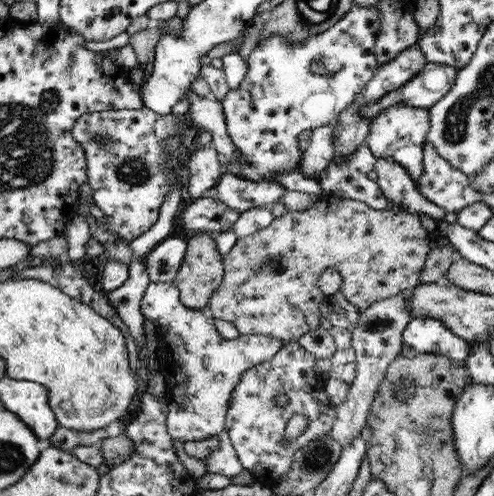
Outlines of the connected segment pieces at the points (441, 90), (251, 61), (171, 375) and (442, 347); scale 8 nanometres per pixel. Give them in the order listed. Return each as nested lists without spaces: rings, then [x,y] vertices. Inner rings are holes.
[[[427,62],[418,75],[415,75],[401,88],[370,102],[360,108],[360,117],[374,119],[382,110],[392,105],[408,105],[428,109],[442,96],[450,93],[457,78],[457,69],[453,66]]]
[[[353,7],[332,29],[316,34],[302,42],[290,42],[282,34],[261,40],[248,57],[248,74],[239,88],[231,89],[222,103],[226,128],[236,150],[248,158],[251,168],[237,168],[227,164],[225,172],[254,182],[277,182],[280,170],[300,170],[303,151],[298,145],[298,136],[303,130],[331,124],[342,110],[349,108],[357,96],[378,71],[379,64],[374,56],[374,43],[378,33],[379,19],[374,7]]]
[[[173,281],[151,282],[146,287],[140,306],[140,312],[144,318],[150,319],[156,324],[159,342],[159,366],[158,372],[164,375],[167,385],[167,405],[169,406],[168,430],[174,439],[182,442],[198,442],[212,436],[219,437],[220,448],[216,448],[203,460],[206,472],[222,474],[232,479],[244,469],[240,462],[230,438],[225,418],[228,416],[229,405],[232,404],[233,393],[236,392],[237,384],[241,381],[242,373],[246,370],[270,360],[274,354],[281,350],[285,343],[278,338],[268,335],[238,335],[234,340],[224,340],[220,332],[216,330],[214,319],[207,318],[201,310],[194,310],[182,302],[180,288]]]
[[[412,317],[406,324],[402,340],[422,354],[438,354],[466,364],[470,342],[458,337],[442,321],[430,317]]]

